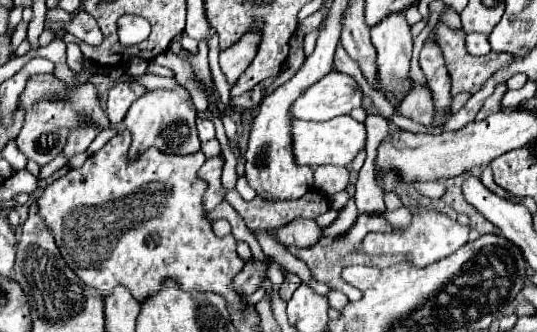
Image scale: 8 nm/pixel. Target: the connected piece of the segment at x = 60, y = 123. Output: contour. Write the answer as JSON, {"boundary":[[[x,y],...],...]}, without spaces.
{"boundary":[[[54,75],[30,77],[24,93],[20,95],[20,107],[26,109],[26,121],[20,135],[16,137],[16,145],[28,159],[36,161],[38,165],[46,165],[48,161],[52,161],[64,149],[70,129],[84,119],[94,119],[100,129],[106,129],[110,125],[92,83],[82,83],[74,91],[66,91],[66,87]]]}

